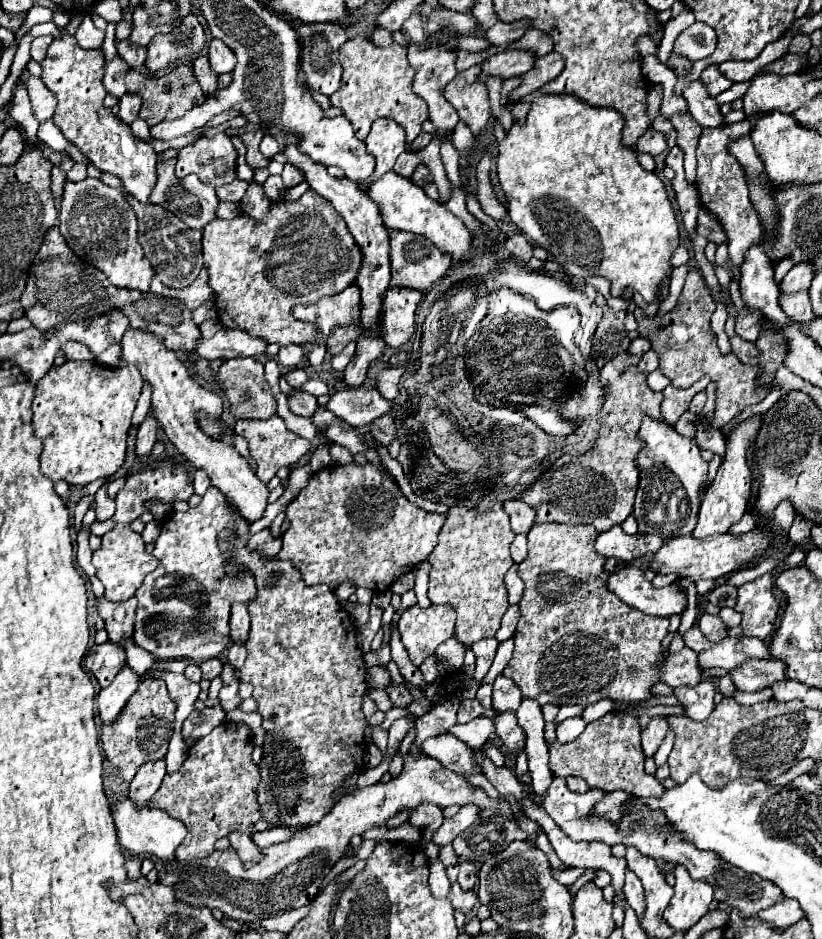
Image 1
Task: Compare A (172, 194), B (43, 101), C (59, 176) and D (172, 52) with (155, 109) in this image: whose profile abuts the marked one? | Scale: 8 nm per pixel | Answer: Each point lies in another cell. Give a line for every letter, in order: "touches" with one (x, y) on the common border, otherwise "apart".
A: apart
B: apart
C: apart
D: touches (170, 66)

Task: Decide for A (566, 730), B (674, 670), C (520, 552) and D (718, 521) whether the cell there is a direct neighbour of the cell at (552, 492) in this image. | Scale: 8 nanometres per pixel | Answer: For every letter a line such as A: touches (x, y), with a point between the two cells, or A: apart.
A: apart
B: apart
C: apart
D: apart

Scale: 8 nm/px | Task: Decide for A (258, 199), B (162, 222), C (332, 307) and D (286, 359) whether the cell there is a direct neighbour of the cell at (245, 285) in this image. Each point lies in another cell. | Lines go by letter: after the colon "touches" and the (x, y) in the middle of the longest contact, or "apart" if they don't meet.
A: touches (256, 218)
B: touches (201, 247)
C: touches (314, 302)
D: touches (293, 343)

